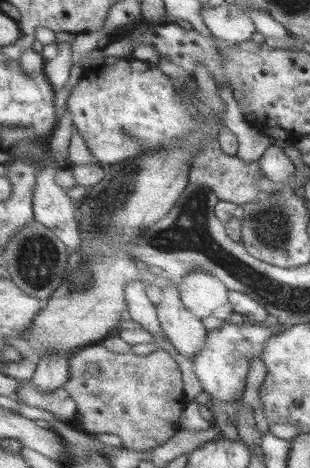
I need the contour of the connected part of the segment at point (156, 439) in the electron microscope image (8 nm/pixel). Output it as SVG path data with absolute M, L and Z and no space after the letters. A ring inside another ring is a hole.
M96 342L71 355L71 378L64 388L77 402L79 416L77 427L90 434L117 434L123 440L123 448L133 451L154 449L171 440L181 431L181 414L187 403L183 374L177 360L157 348L147 355L115 353L107 350L101 342ZM96 366L96 373L89 372L89 368Z

